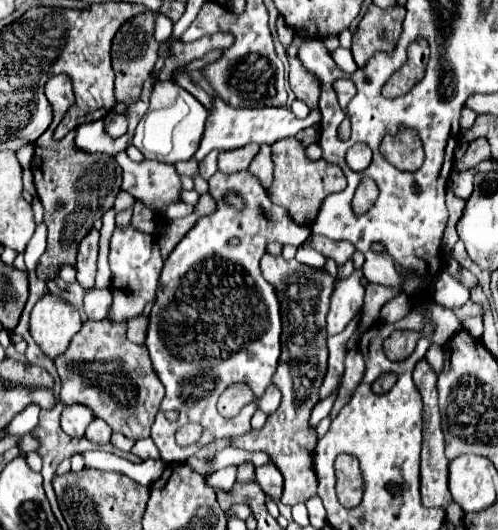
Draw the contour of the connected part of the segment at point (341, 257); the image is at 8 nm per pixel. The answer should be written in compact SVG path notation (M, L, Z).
M311 235L307 243L315 251L323 253L325 257L331 257L337 265L343 265L355 253L355 247L349 245L347 241L333 241L333 239L327 239L327 237L321 237L321 235Z

